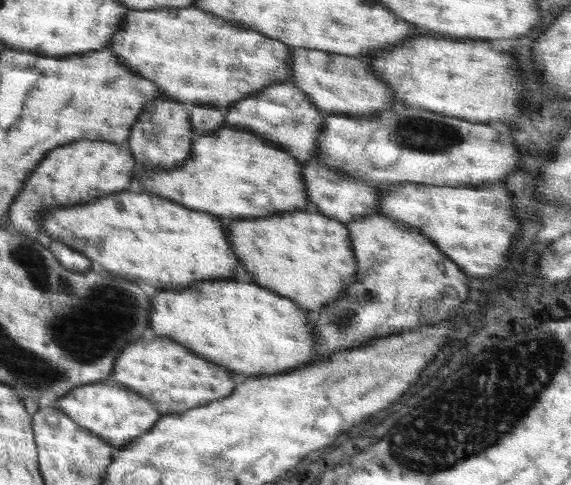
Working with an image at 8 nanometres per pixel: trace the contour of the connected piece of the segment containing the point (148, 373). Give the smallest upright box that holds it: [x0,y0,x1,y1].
[108,337,242,414]

